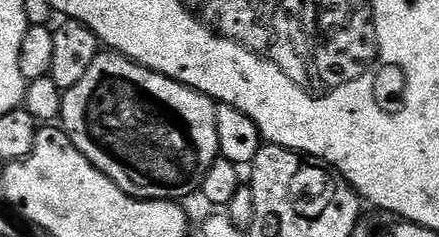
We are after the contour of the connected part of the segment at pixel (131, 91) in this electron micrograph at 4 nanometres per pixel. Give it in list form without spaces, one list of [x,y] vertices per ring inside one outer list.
[[[100,53],[96,61],[92,61],[92,69],[88,69],[87,75],[72,89],[64,92],[62,97],[62,114],[60,116],[61,126],[66,135],[73,141],[74,147],[92,161],[96,169],[100,169],[108,178],[113,181],[125,195],[130,195],[134,199],[168,199],[171,201],[185,200],[185,195],[190,195],[201,188],[204,181],[204,173],[212,169],[212,165],[220,157],[218,150],[218,134],[216,133],[216,103],[209,99],[204,93],[192,89],[183,83],[177,83],[175,79],[170,79],[167,75],[161,75],[155,71],[149,71],[147,67],[140,66],[126,58],[125,55],[117,53]]]

